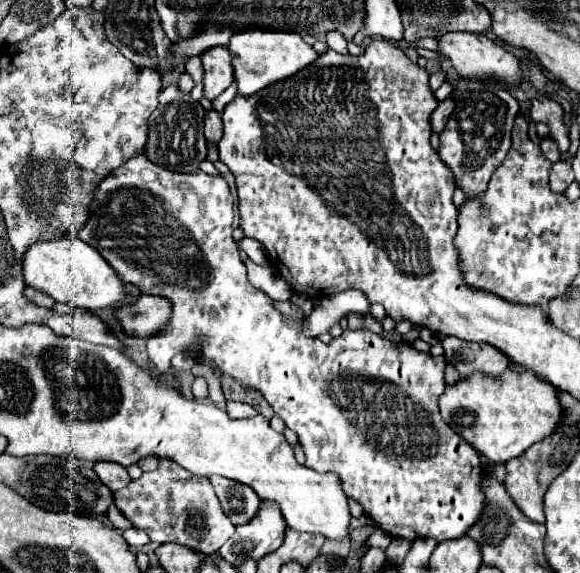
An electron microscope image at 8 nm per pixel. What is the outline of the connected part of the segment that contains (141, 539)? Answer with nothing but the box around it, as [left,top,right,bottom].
[124,527,150,547]

